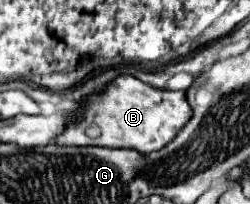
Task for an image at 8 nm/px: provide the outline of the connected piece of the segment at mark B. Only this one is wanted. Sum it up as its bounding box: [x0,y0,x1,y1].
[57,76,191,154]

